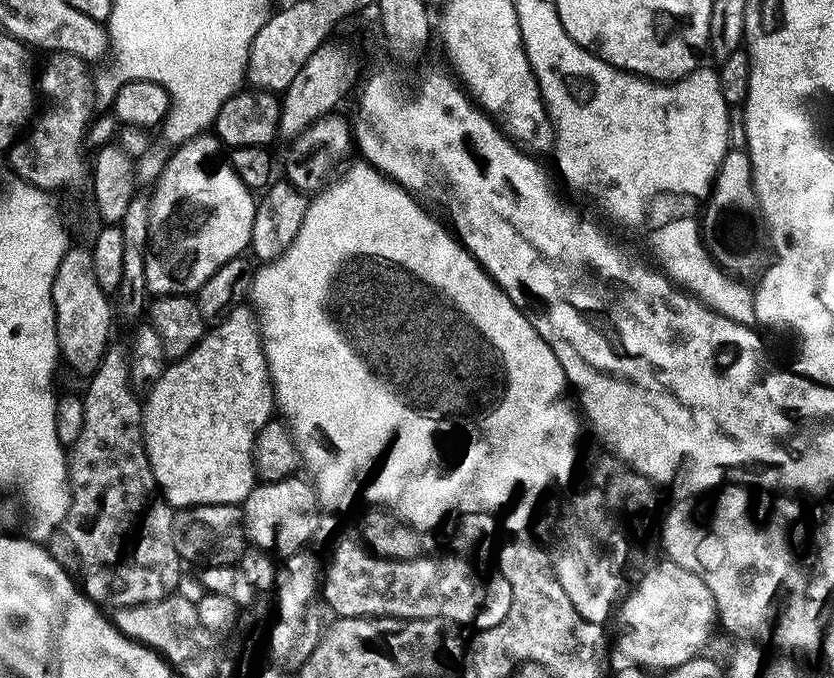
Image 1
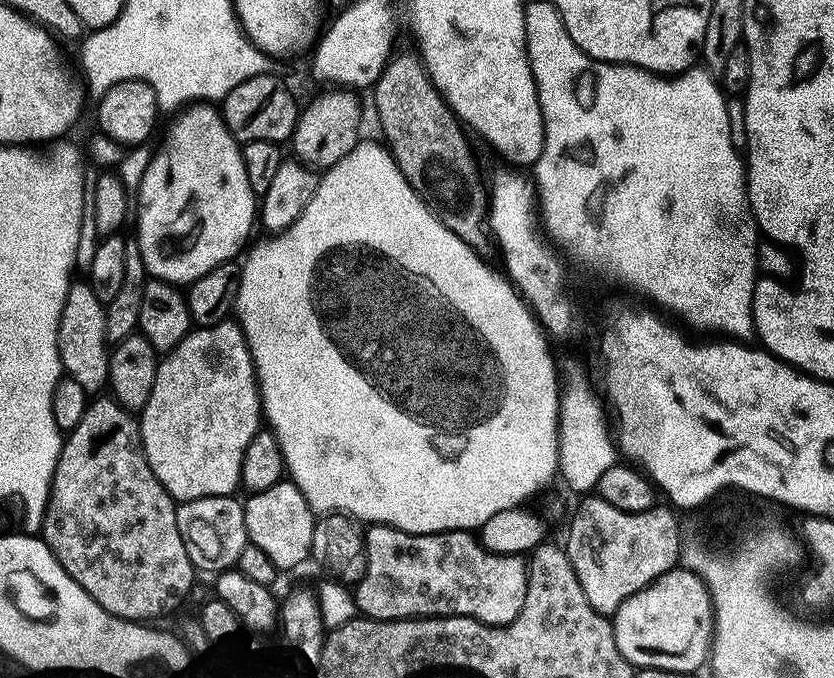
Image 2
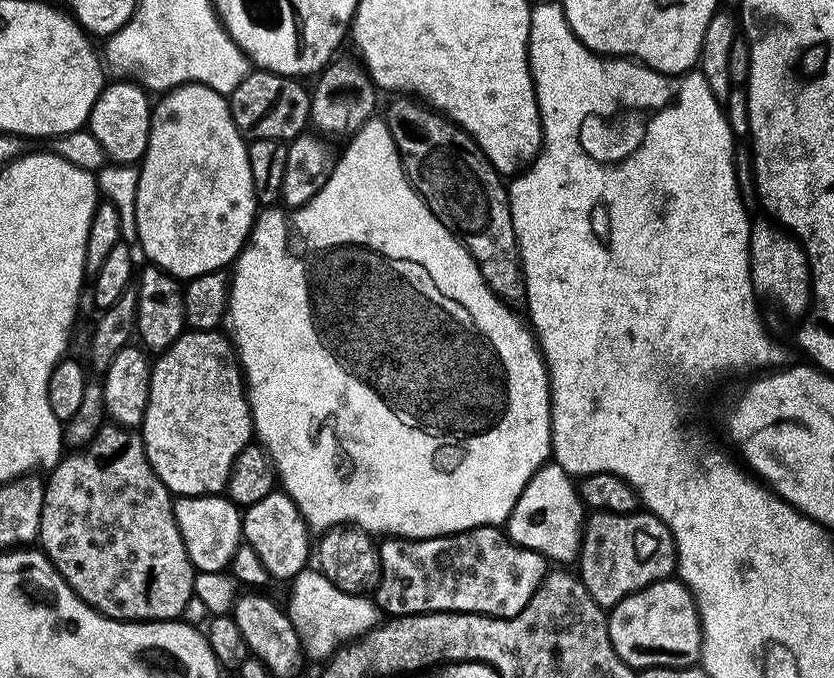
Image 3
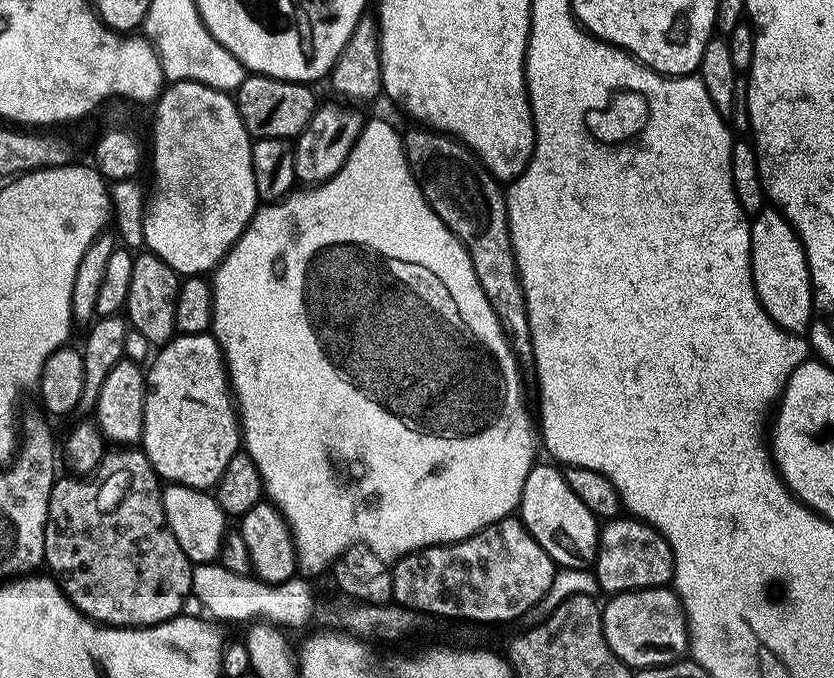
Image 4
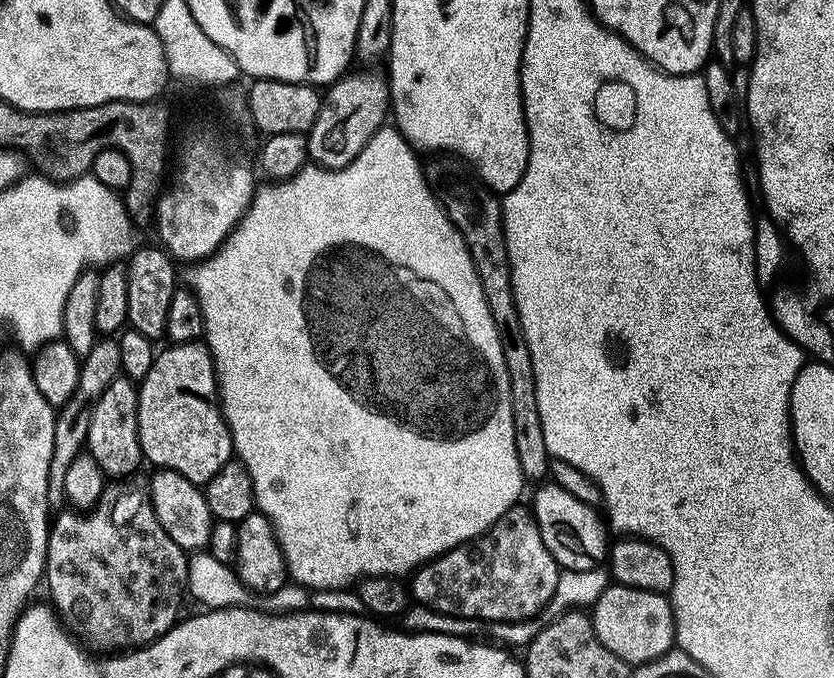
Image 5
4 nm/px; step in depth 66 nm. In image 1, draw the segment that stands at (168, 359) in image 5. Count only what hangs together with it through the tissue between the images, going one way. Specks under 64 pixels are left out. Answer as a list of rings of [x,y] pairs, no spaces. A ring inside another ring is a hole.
[[[241,306],[233,310],[230,318],[226,318],[215,325],[205,335],[203,342],[197,346],[186,358],[169,363],[165,367],[159,380],[151,385],[148,400],[144,404],[144,444],[148,448],[150,466],[154,470],[154,478],[160,483],[160,490],[164,493],[165,500],[172,505],[173,509],[193,510],[202,507],[222,506],[223,504],[242,506],[250,498],[250,494],[258,487],[256,474],[256,443],[258,434],[262,434],[262,426],[266,426],[274,419],[277,411],[276,391],[272,385],[272,375],[268,369],[268,359],[264,353],[264,341],[260,338],[260,325],[258,317],[251,307]]]

